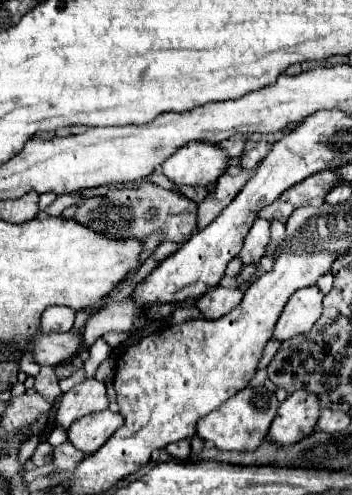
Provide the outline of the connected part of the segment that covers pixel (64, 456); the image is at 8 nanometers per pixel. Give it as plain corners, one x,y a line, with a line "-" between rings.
63,442
61,446
55,448
53,464
55,464
61,472
69,472
69,474
71,474
83,458
85,458
85,454
79,452
75,446
71,446
71,442

